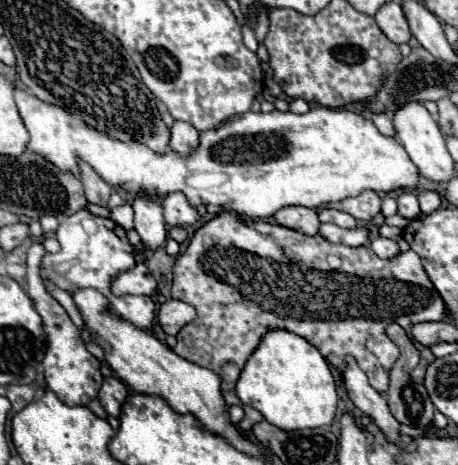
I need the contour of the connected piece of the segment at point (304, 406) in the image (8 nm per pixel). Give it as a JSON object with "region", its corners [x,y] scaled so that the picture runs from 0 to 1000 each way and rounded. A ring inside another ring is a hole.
{"region":[[[592,708],[539,772],[513,841],[526,867],[557,875],[592,914],[609,923],[683,923],[723,914],[736,892],[736,828],[701,763],[666,725],[627,708]]]}

